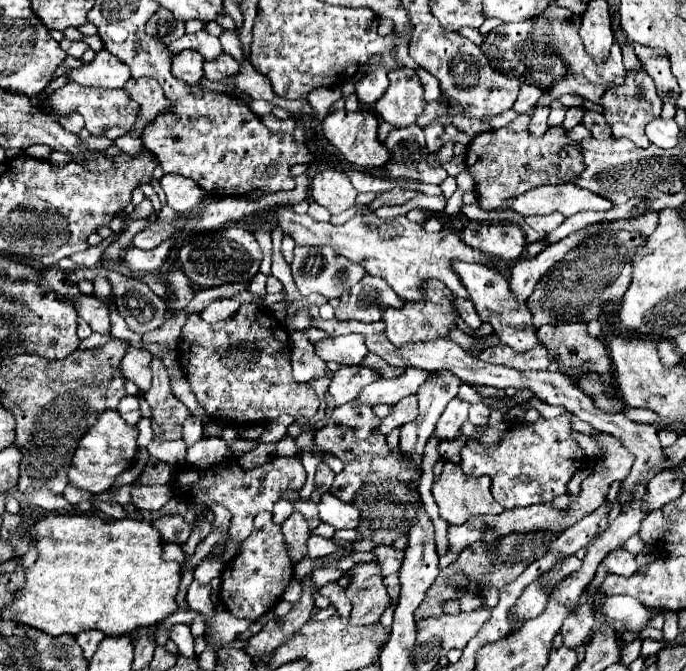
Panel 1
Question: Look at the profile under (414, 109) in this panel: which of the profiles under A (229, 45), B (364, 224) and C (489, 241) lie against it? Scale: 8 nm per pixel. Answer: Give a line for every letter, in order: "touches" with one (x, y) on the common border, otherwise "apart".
A: apart
B: apart
C: apart

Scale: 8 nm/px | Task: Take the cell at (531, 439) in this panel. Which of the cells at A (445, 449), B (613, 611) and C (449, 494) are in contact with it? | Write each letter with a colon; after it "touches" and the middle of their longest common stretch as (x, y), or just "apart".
A: touches (460, 454)
B: apart
C: touches (489, 484)

